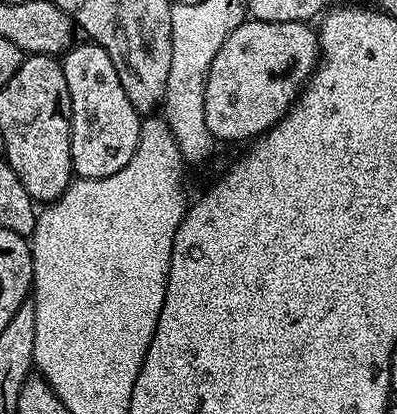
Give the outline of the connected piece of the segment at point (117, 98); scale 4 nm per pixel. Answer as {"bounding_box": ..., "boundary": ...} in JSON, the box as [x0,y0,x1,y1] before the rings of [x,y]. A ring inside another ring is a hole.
{"bounding_box":[61,41,142,179],"boundary":[[[92,41],[84,42],[78,42],[65,52],[61,59],[61,68],[63,77],[67,77],[69,94],[68,121],[73,173],[82,179],[98,179],[111,177],[111,173],[119,173],[119,169],[123,169],[123,165],[131,161],[131,153],[135,153],[141,140],[142,116],[137,114],[135,105],[131,105],[127,98],[127,93],[119,82],[119,73],[115,73],[115,65],[111,65],[111,57],[107,57],[107,53],[99,44]]]}

